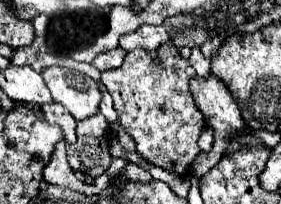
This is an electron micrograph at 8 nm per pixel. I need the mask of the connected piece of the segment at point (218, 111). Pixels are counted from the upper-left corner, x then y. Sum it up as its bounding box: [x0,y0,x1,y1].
[192,75,248,177]

